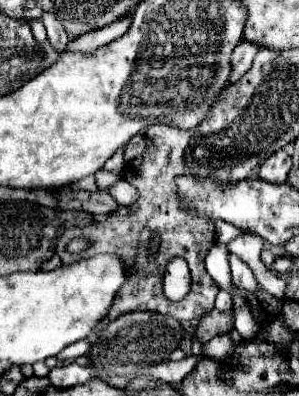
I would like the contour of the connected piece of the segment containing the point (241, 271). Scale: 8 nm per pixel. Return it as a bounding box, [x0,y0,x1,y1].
[230,254,262,294]

